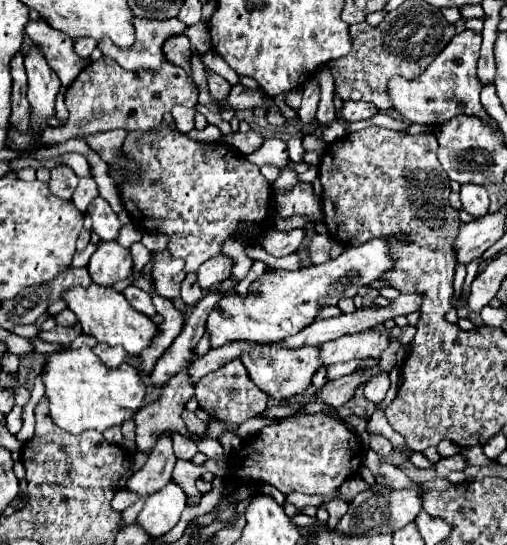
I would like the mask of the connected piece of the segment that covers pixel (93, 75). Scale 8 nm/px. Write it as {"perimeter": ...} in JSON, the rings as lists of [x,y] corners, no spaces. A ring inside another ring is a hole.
{"perimeter":[[[102,57],[98,61],[88,63],[82,73],[76,77],[76,81],[66,91],[66,105],[70,111],[68,123],[58,129],[48,129],[44,137],[56,143],[64,143],[76,135],[90,135],[110,129],[124,129],[124,131],[150,131],[162,123],[162,117],[170,113],[174,105],[184,107],[196,107],[198,103],[198,91],[192,79],[176,65],[170,65],[168,61],[162,63],[160,71],[152,69],[140,69],[140,71],[126,71],[110,57]]]}

